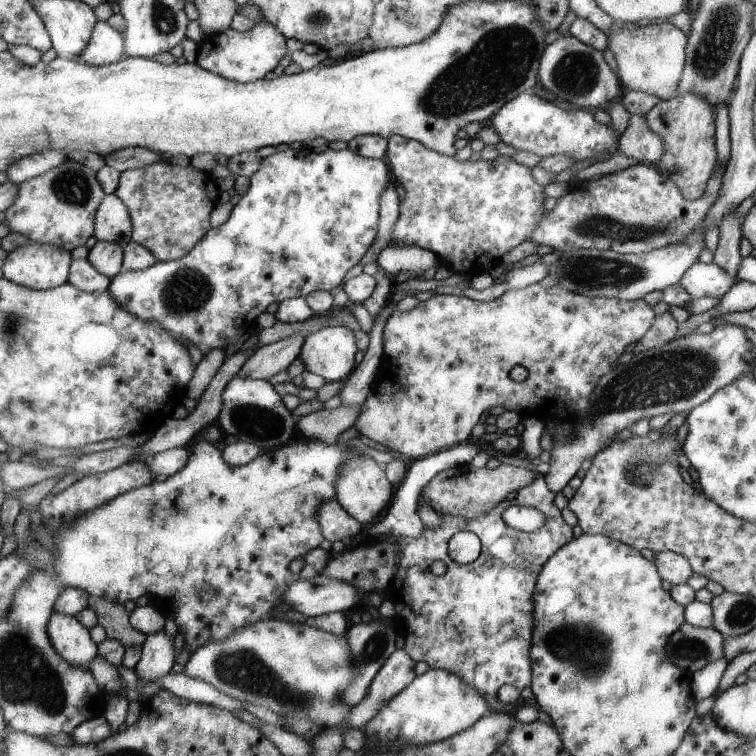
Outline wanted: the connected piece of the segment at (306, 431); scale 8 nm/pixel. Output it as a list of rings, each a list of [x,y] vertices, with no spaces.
[[[340,405],[335,409],[322,408],[319,411],[312,411],[307,415],[302,415],[299,420],[299,427],[297,430],[300,432],[302,438],[316,439],[324,441],[326,444],[340,443],[339,437],[342,432],[353,426],[360,414],[361,406],[355,405]]]

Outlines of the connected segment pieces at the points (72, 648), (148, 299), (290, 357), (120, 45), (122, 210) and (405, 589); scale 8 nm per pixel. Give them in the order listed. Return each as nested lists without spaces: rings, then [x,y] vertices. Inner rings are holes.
[[[55,613],[48,623],[48,636],[51,643],[64,660],[77,667],[88,667],[96,660],[98,644],[90,637],[86,628],[75,616]]]
[[[310,146],[301,150],[288,149],[284,152],[277,152],[261,160],[260,168],[251,176],[248,191],[241,196],[230,214],[230,217],[222,225],[213,228],[210,232],[200,239],[195,247],[182,258],[171,261],[156,261],[152,266],[142,270],[123,270],[111,278],[111,285],[108,290],[112,298],[117,301],[124,309],[131,312],[134,316],[143,321],[160,323],[164,330],[171,333],[173,337],[178,337],[181,341],[194,343],[198,348],[207,353],[213,348],[228,348],[232,343],[232,332],[246,330],[256,324],[258,316],[262,314],[272,304],[279,303],[284,299],[294,297],[305,297],[311,292],[330,291],[334,286],[342,282],[346,272],[355,264],[362,262],[362,256],[368,252],[368,248],[373,246],[379,230],[379,208],[382,206],[382,194],[387,184],[394,182],[392,170],[386,160],[369,159],[360,156],[359,153],[352,152],[350,149],[333,150],[328,149],[322,153],[316,153]]]
[[[295,334],[258,347],[242,365],[237,376],[268,380],[278,372],[287,370],[290,363],[299,356],[305,338],[301,334]]]
[[[99,21],[87,48],[76,58],[89,65],[118,63],[125,56],[125,36],[108,21]]]
[[[115,193],[104,198],[95,216],[98,241],[110,241],[124,247],[132,241],[133,224],[130,209]]]
[[[536,470],[533,481],[517,490],[515,499],[504,499],[496,505],[488,514],[477,519],[465,519],[462,517],[450,517],[440,515],[442,525],[438,528],[425,526],[425,531],[419,539],[399,538],[401,559],[398,570],[386,590],[386,598],[395,604],[396,619],[400,622],[403,635],[406,639],[404,650],[415,662],[424,662],[430,668],[444,669],[456,673],[465,683],[471,684],[480,691],[488,700],[491,712],[513,715],[520,707],[520,703],[502,703],[497,692],[504,684],[512,684],[519,691],[531,686],[532,661],[531,644],[534,628],[534,587],[537,583],[539,572],[543,570],[546,561],[572,538],[572,528],[562,519],[562,513],[554,504],[555,493],[547,487],[544,475]],[[512,505],[534,507],[540,509],[546,515],[546,524],[527,533],[508,526],[503,519],[503,512]],[[460,531],[470,531],[480,537],[481,551],[476,560],[466,564],[454,562],[448,554],[450,538]],[[434,560],[442,560],[446,564],[446,572],[441,576],[428,574]]]

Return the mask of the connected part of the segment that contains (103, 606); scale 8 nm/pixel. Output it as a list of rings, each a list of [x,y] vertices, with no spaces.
[[[94,595],[88,597],[88,607],[97,612],[98,625],[104,627],[108,639],[118,639],[125,647],[143,646],[147,635],[136,630],[123,603],[115,603]]]

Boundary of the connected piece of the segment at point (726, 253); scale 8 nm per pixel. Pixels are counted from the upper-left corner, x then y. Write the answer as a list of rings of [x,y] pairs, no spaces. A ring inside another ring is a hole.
[[[736,209],[727,215],[719,226],[718,246],[713,252],[713,262],[723,268],[730,276],[736,277],[743,257],[739,251],[743,230],[736,218]]]

